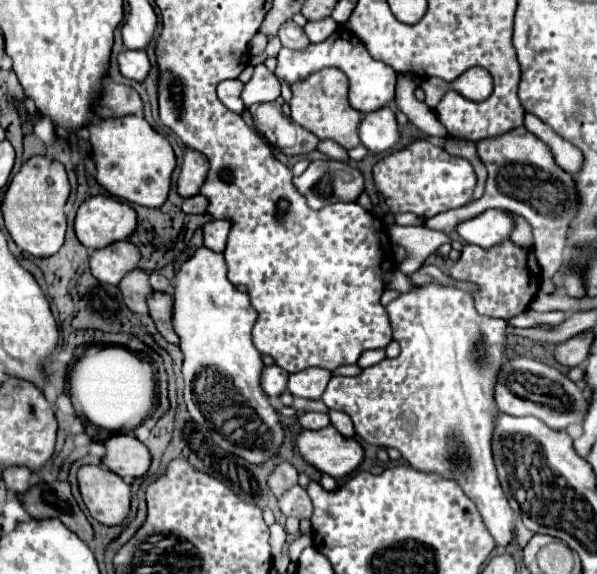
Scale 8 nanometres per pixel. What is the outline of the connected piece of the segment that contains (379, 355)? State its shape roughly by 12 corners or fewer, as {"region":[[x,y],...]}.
{"region":[[385,348],[362,353],[357,365],[362,369],[381,362]]}

